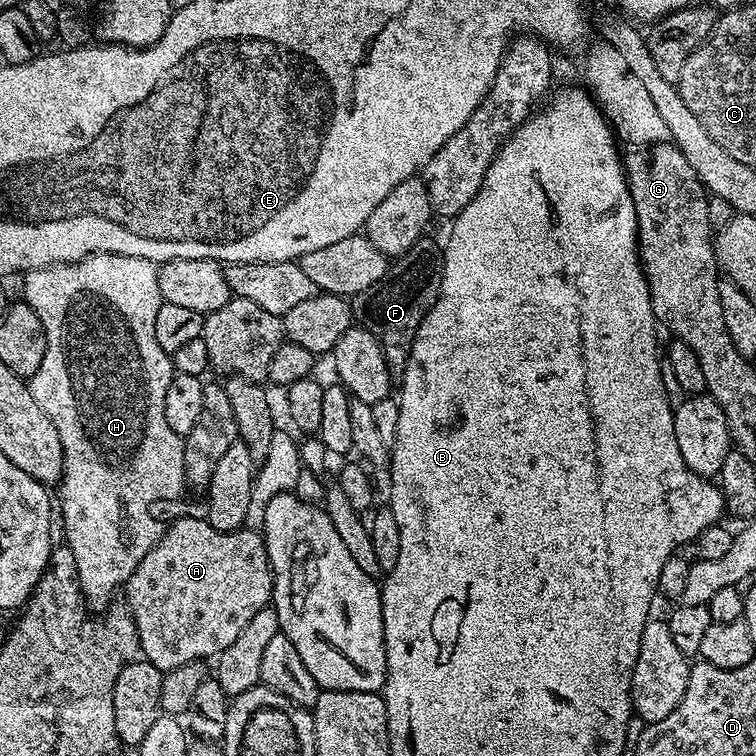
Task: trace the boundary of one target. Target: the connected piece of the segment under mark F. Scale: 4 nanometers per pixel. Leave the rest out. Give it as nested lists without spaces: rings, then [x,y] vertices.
[[[421,238],[418,242],[414,242],[414,246],[410,246],[410,250],[406,250],[389,263],[388,272],[383,278],[374,282],[374,286],[366,286],[366,290],[362,290],[350,300],[355,323],[361,328],[370,330],[370,334],[374,334],[380,339],[388,372],[396,382],[403,380],[406,374],[406,366],[410,362],[410,350],[414,346],[418,326],[422,326],[422,318],[426,318],[426,314],[434,306],[442,286],[444,254],[439,243],[436,245],[434,241],[428,239]]]

